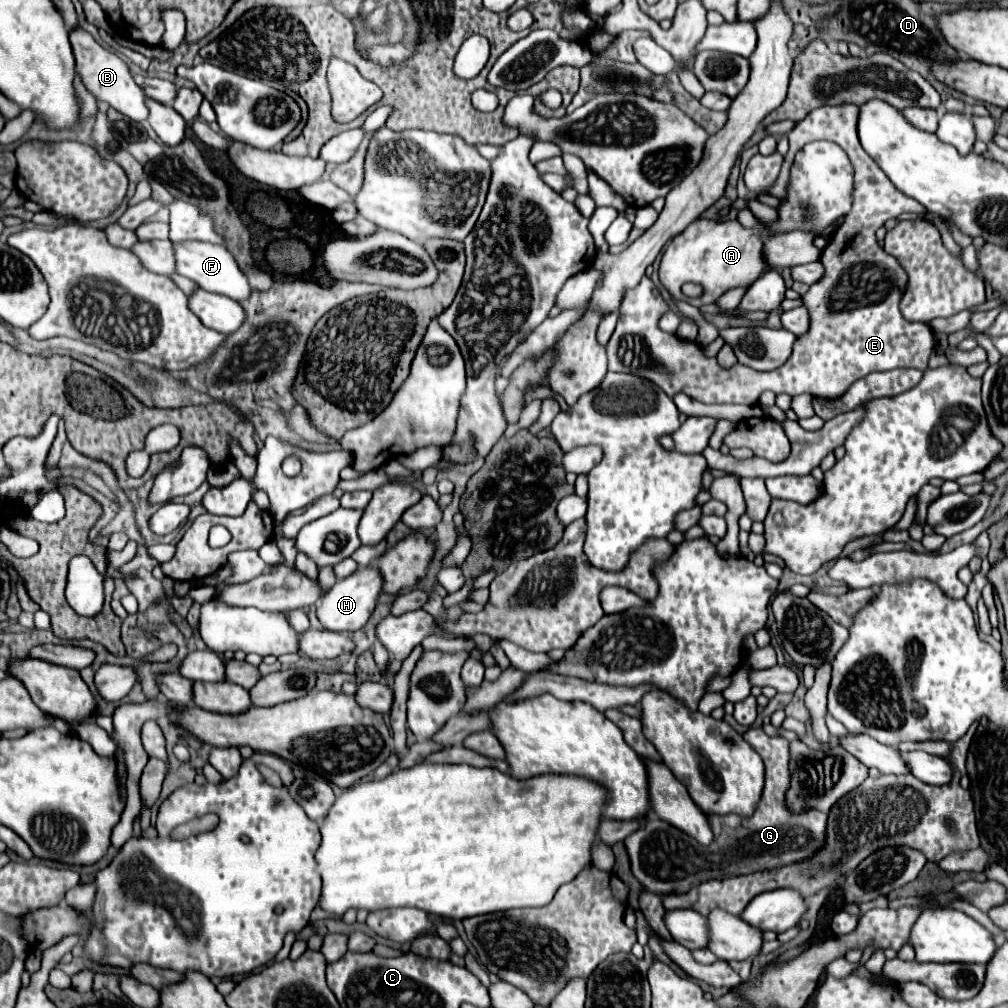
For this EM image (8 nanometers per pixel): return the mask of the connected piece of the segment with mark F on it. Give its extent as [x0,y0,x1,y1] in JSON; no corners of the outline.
[172,241,252,301]

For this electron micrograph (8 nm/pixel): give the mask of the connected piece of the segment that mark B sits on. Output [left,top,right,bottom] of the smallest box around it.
[70,27,148,121]

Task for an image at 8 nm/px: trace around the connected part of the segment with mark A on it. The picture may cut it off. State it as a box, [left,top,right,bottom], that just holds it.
[658,217,768,307]

